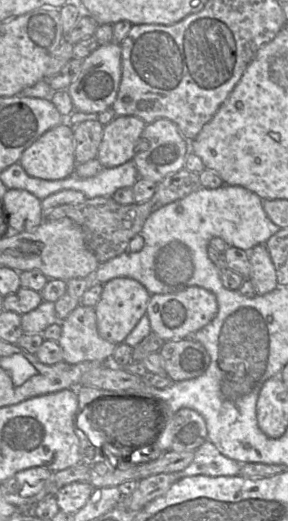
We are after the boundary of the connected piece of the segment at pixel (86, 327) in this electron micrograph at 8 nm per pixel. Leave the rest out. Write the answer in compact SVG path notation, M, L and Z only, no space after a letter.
M79 304L63 321L62 333L57 341L63 350L63 361L69 364L81 362L109 362L116 349L115 344L103 339L97 328L97 317L94 307Z

